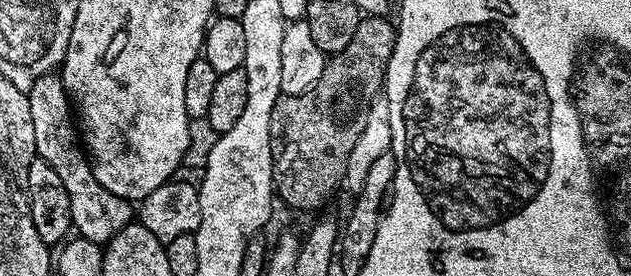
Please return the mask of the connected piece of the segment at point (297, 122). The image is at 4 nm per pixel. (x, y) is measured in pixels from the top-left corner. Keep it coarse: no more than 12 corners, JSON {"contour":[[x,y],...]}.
{"contour":[[360,19],[269,122],[274,195],[319,208],[344,183],[394,23]]}

